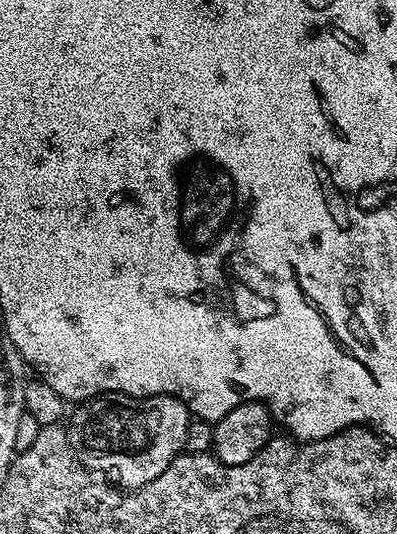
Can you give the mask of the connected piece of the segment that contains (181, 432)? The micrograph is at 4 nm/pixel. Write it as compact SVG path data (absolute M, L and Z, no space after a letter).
M102 394L80 401L67 420L69 441L81 465L121 490L155 482L176 456L182 455L191 413L174 396Z

